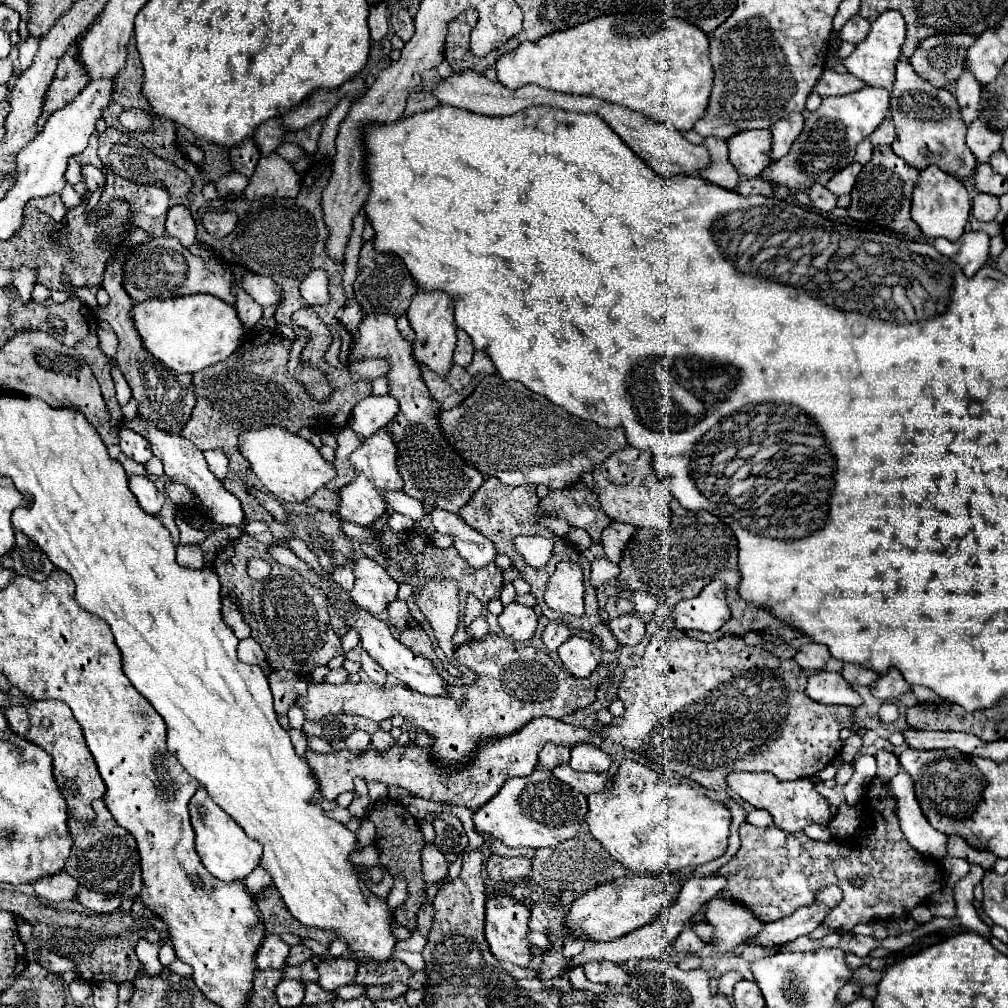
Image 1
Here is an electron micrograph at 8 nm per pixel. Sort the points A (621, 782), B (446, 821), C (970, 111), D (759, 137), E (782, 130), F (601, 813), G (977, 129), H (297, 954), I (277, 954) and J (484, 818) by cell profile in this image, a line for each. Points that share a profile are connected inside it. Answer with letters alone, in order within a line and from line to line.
A F
B
C
D
E
G
H
I
J

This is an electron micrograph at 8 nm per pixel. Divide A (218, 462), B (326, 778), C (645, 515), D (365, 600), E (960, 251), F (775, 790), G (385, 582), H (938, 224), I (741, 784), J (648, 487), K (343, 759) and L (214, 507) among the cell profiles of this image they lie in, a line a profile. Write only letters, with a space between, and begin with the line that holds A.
A
B K
C J
D G
E
F I
H
L

